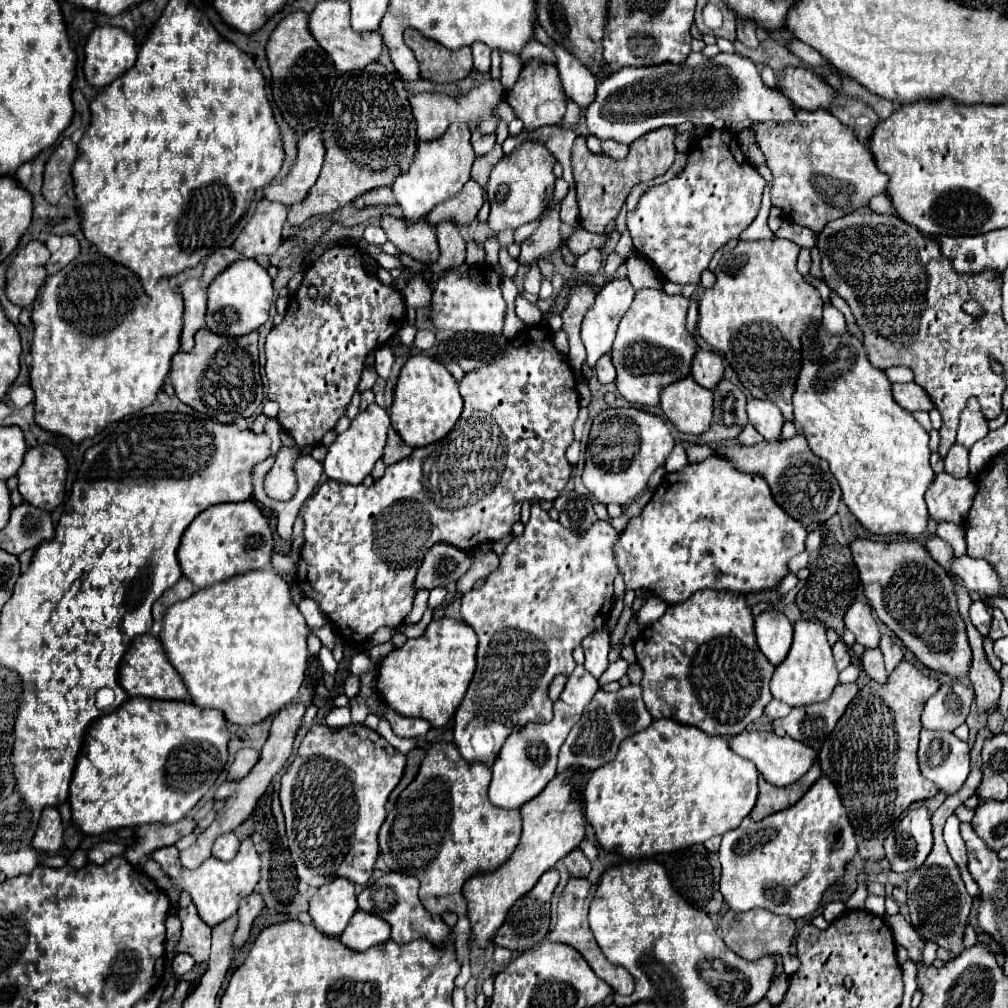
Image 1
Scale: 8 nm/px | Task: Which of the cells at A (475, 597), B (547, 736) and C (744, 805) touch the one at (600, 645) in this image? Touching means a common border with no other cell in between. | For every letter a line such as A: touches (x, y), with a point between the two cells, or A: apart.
A: touches (590, 632)
B: touches (590, 672)
C: apart

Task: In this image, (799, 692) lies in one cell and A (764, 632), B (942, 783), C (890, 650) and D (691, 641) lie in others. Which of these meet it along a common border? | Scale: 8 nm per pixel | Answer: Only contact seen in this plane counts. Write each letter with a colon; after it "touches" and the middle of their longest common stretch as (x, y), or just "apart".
A: touches (789, 647)
B: apart
C: apart
D: touches (768, 684)

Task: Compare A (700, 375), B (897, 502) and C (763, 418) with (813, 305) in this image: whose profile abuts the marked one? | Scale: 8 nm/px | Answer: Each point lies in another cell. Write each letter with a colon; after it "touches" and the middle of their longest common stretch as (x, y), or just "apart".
A: touches (719, 353)
B: touches (800, 370)
C: touches (774, 405)

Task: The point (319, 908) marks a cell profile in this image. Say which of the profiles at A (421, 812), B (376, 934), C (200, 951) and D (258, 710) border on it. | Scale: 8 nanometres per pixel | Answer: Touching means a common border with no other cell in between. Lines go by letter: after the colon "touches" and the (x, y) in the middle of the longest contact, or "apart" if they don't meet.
A: apart
B: touches (348, 922)
C: apart
D: apart

